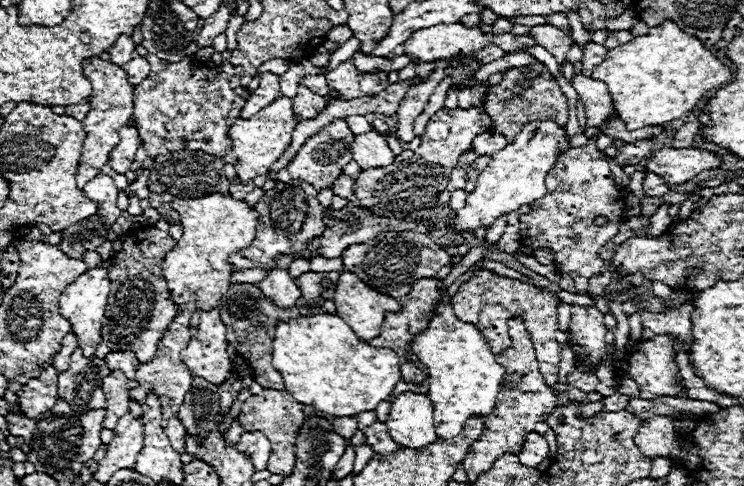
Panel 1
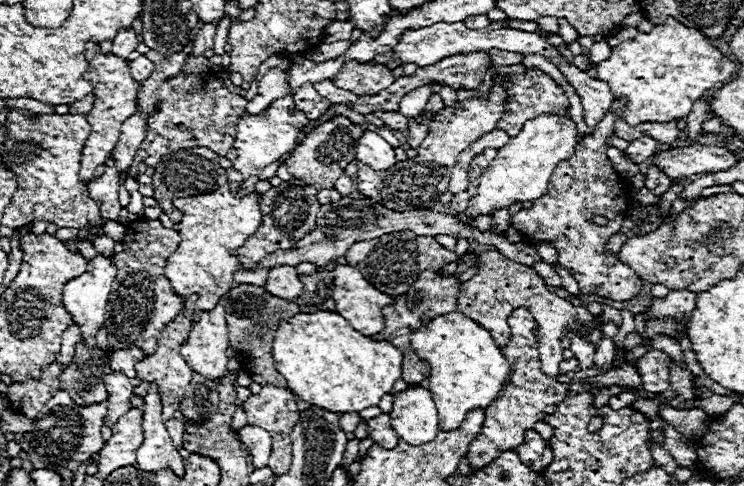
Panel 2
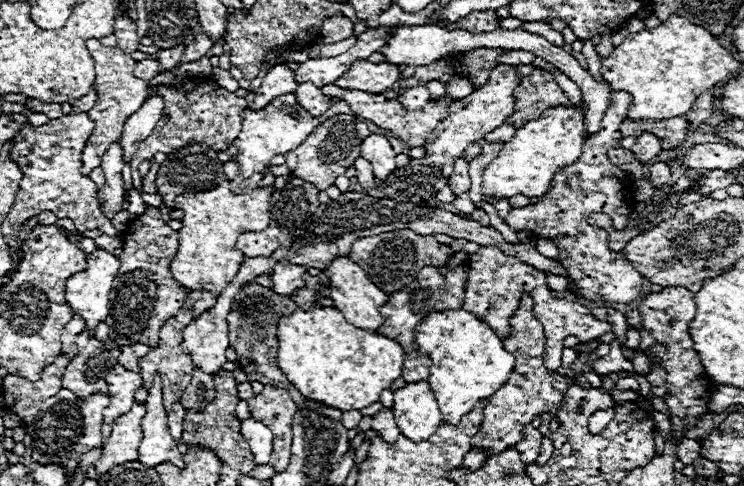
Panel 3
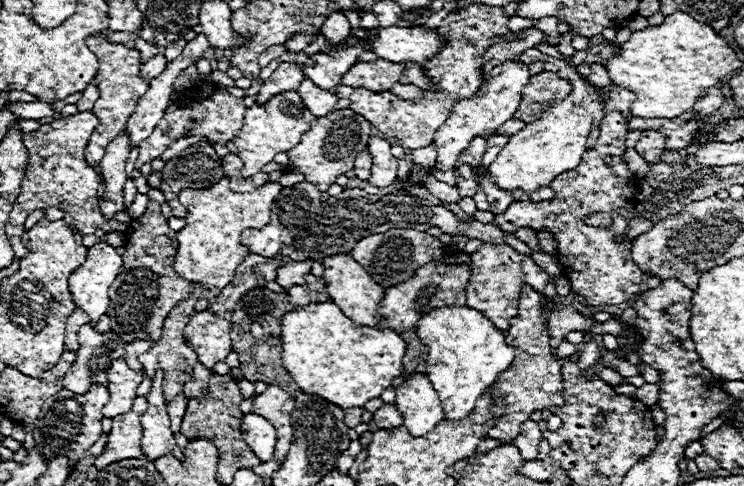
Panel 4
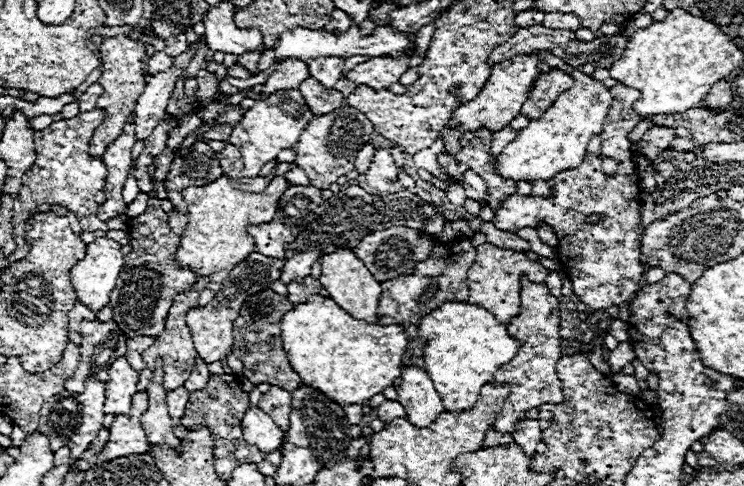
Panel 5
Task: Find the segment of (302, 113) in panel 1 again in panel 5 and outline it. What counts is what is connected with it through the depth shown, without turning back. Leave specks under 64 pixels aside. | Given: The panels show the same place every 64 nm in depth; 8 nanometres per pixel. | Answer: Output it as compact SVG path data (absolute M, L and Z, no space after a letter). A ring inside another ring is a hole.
M306 78L298 88L308 104L308 108L314 112L314 116L328 114L342 106L342 94L338 90L326 90L322 88L314 78Z

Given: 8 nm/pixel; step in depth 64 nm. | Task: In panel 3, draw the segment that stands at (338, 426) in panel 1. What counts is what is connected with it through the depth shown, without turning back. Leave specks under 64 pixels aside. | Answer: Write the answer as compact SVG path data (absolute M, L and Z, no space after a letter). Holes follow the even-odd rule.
M350 410L350 412L344 412L344 414L342 414L342 424L344 424L344 428L354 430L354 428L358 426L360 418L362 418L360 410Z

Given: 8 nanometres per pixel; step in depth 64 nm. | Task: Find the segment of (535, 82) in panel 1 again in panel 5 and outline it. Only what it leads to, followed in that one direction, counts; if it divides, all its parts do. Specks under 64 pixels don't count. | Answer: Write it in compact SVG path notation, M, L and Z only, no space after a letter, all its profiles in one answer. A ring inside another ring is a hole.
M552 70L552 72L540 74L536 78L532 90L528 92L528 100L524 102L520 114L530 120L536 120L538 116L542 116L542 112L546 112L546 108L550 108L554 104L554 100L562 92L572 88L572 84L574 84L574 80L566 72Z

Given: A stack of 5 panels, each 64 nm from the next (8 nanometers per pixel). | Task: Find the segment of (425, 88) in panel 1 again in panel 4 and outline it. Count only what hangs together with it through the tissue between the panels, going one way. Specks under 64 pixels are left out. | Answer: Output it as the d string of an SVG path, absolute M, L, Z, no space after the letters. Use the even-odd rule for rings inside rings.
M396 84L390 92L394 92L398 98L402 98L402 100L410 100L410 102L418 102L418 100L422 98L422 90L420 90L418 86L414 86L414 84L406 84L406 86Z

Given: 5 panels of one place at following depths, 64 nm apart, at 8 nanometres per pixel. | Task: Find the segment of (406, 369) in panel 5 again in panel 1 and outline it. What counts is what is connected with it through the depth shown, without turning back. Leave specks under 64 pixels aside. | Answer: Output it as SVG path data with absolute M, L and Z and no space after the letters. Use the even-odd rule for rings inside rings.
M404 392L394 398L386 430L400 448L424 448L438 440L434 432L432 404L426 394Z

